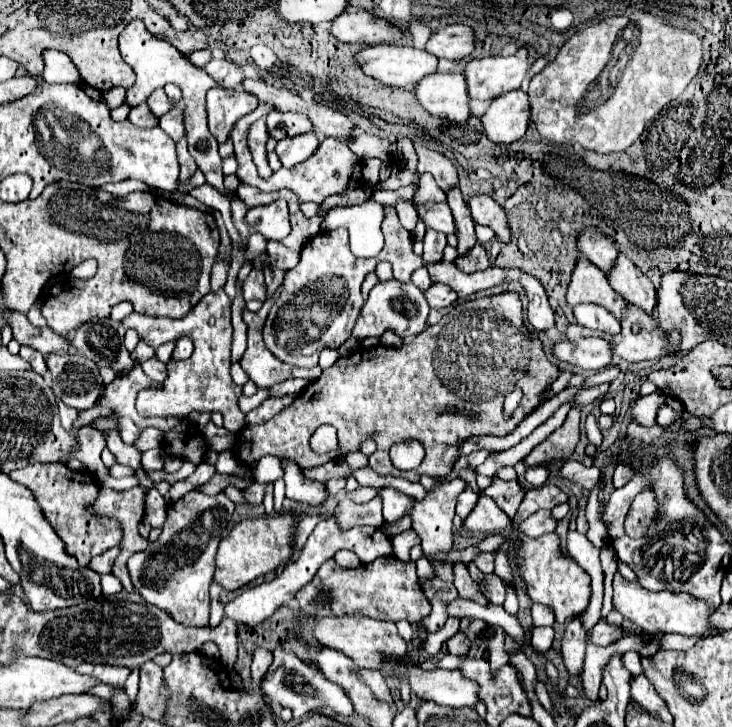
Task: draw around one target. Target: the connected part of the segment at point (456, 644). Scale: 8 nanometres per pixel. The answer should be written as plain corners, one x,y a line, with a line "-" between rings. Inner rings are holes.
461,630
453,638
447,640
449,654
465,654
465,652
469,652
469,648
471,648
471,640

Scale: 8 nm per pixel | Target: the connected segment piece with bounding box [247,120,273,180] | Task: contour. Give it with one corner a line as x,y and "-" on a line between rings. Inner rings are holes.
257,120
247,132
247,146
253,154
253,162
259,170
259,176
265,178
265,180
271,178
271,174
273,174
273,170
267,164
267,152
265,152
267,138
269,138
269,132
267,132
267,126
265,126
265,120

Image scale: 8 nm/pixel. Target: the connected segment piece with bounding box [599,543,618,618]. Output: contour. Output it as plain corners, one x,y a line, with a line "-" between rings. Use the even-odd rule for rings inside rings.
606,543
601,548
600,551
600,562
601,567
604,573
604,598
603,598
603,610
601,610
601,618
603,616
607,616
609,612
611,612
613,605
612,605
612,597
613,597
613,588
612,588
612,581
613,576
617,571
617,556
614,549
610,543

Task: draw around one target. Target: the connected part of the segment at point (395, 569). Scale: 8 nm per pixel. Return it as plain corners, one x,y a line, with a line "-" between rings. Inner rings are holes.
395,556
379,558
371,564
363,564
355,570
341,568
333,558
327,560
315,574
315,578
303,586
297,596
301,612
309,616
369,616
377,620
407,620
421,622
431,612
431,604
425,598
419,578
415,574
415,562
401,562

